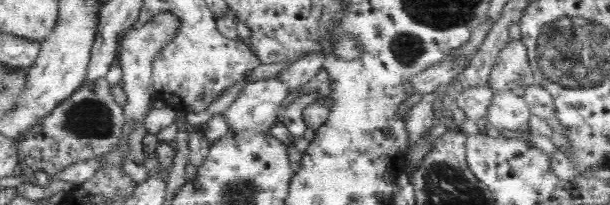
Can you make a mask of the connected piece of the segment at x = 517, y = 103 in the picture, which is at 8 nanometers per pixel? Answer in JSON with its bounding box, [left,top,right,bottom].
[487,90,530,131]

